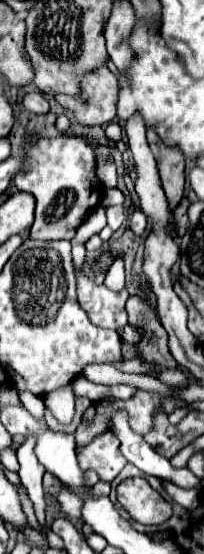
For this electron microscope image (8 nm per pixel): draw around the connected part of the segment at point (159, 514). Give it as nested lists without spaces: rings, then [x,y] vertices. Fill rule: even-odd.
[[[127,478],[117,486],[117,500],[141,524],[163,524],[172,516],[172,505],[157,494],[145,478]]]

